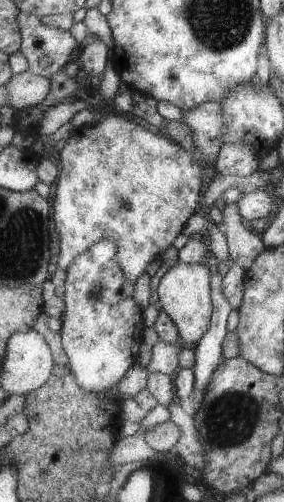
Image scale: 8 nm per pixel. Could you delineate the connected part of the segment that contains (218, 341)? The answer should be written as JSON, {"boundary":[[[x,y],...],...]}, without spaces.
{"boundary":[[[212,254],[207,264],[212,271],[212,299],[214,304],[214,313],[212,323],[208,333],[195,346],[197,351],[195,378],[196,378],[196,393],[194,393],[194,411],[200,409],[200,403],[204,401],[206,389],[212,381],[212,375],[216,373],[216,369],[220,367],[222,358],[222,343],[228,335],[228,317],[232,313],[232,305],[228,303],[228,299],[224,297],[222,291],[222,275],[218,269],[218,259]]]}

